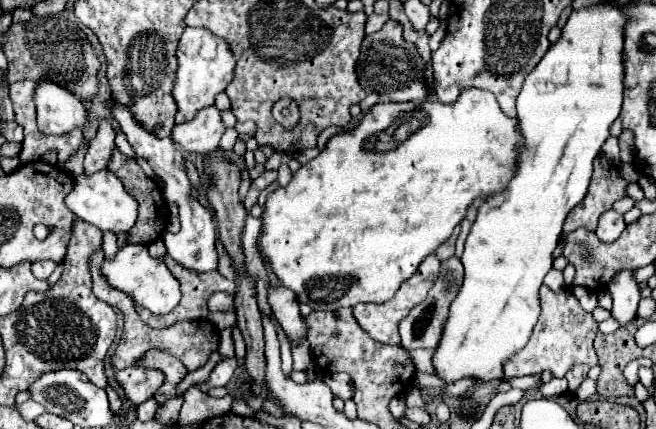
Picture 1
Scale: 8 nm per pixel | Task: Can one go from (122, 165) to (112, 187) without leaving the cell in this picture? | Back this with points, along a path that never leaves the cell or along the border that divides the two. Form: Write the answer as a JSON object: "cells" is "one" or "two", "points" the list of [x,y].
{"cells":"two","points":[[107,168],[112,173],[115,173],[120,178],[120,181],[123,181],[127,192],[138,204],[137,221],[126,234]]}

